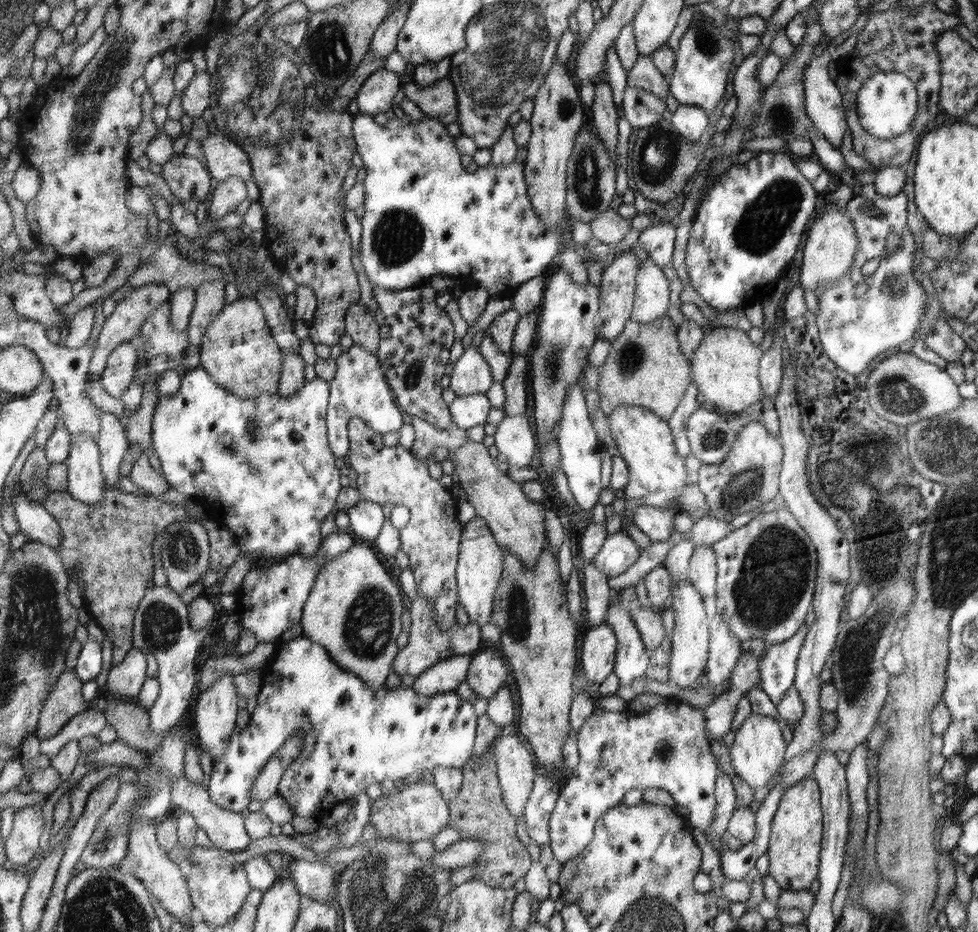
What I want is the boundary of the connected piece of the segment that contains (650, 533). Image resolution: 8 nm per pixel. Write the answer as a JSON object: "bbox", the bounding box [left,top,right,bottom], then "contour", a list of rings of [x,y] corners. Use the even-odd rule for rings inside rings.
{"bbox":[633,504,676,542],"contour":[[[638,504],[634,508],[633,522],[652,542],[666,542],[672,540],[672,533],[676,531],[673,521],[676,513],[672,509]]]}

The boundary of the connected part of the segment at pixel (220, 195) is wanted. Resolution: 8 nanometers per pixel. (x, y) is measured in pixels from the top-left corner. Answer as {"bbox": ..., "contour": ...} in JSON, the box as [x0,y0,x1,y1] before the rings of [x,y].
{"bbox":[209,176,246,220],"contour":[[[231,176],[224,182],[218,182],[212,200],[210,200],[209,219],[214,220],[235,212],[236,206],[246,198],[244,181],[237,176]]]}

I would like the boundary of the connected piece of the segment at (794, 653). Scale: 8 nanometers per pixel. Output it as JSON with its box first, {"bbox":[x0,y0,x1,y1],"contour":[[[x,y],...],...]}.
{"bbox":[759,625,808,705],"contour":[[[808,625],[802,626],[788,641],[768,644],[759,657],[760,690],[766,692],[775,705],[793,685],[797,658],[808,629]]]}

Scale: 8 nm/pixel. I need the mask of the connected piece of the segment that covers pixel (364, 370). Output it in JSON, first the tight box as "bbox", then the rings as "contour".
{"bbox":[328,344,402,458],"contour":[[[353,344],[335,359],[336,370],[334,378],[329,382],[332,392],[329,393],[328,433],[330,446],[338,458],[349,454],[349,420],[352,417],[364,419],[375,431],[396,432],[402,426],[402,414],[396,406],[389,381],[384,378],[381,362],[376,354],[370,354],[359,344]]]}

